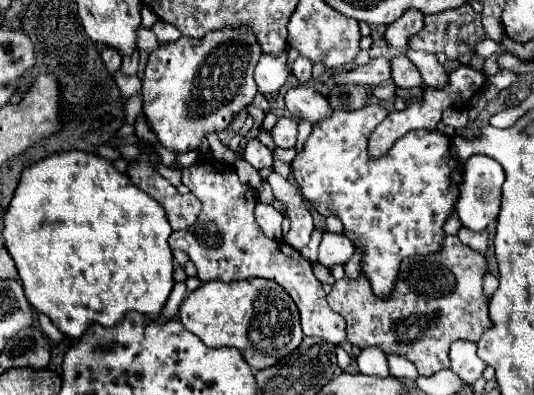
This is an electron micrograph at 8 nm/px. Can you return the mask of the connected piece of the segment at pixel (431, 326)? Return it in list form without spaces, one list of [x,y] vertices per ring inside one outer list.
[[[446,236],[444,248],[438,254],[432,256],[414,256],[406,258],[400,266],[400,274],[396,280],[396,288],[390,300],[380,300],[372,294],[370,282],[366,276],[360,276],[358,280],[342,278],[334,284],[332,292],[326,296],[330,308],[346,318],[348,322],[348,340],[360,348],[366,346],[378,346],[386,354],[398,354],[408,358],[422,376],[432,376],[444,368],[450,368],[448,348],[454,340],[472,340],[478,342],[486,328],[490,328],[492,320],[488,314],[490,298],[482,290],[482,278],[488,272],[486,256],[468,248],[460,242],[458,236]]]

